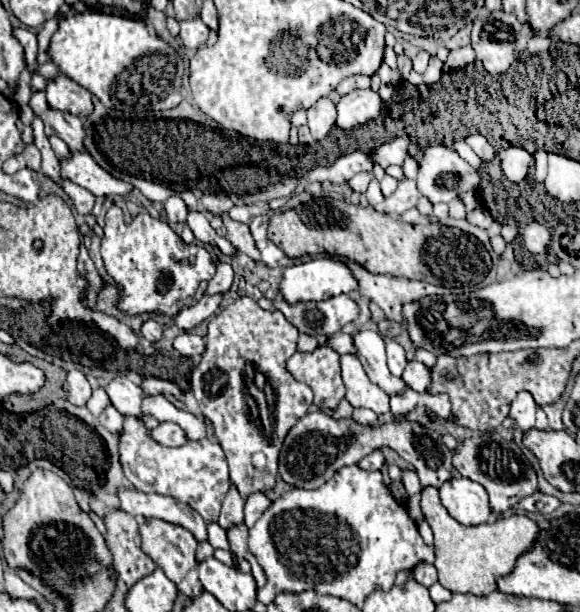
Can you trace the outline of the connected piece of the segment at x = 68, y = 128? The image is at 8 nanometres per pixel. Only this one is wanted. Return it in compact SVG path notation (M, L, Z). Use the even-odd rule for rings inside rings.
M38 90L32 94L30 108L34 110L36 116L42 118L42 122L50 130L46 134L56 134L58 138L62 138L70 150L84 150L84 146L82 146L84 130L82 130L82 122L78 116L72 116L70 112L56 112L48 104L44 90Z

